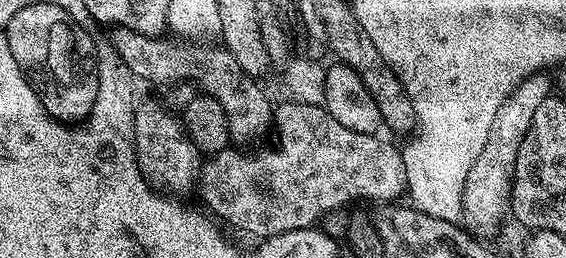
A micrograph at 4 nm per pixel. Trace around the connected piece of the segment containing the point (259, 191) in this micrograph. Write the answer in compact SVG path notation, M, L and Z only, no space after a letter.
M281 101L272 112L271 123L273 127L277 126L277 147L265 147L262 151L253 152L240 151L237 145L230 145L223 151L212 152L204 160L195 191L205 198L204 206L222 224L230 223L249 235L269 239L279 233L291 233L291 229L320 224L321 215L340 212L341 203L348 199L393 201L397 194L401 195L406 190L401 151L397 147L395 149L392 142L384 143L375 135L355 133L339 125L339 121L335 121L324 106Z

